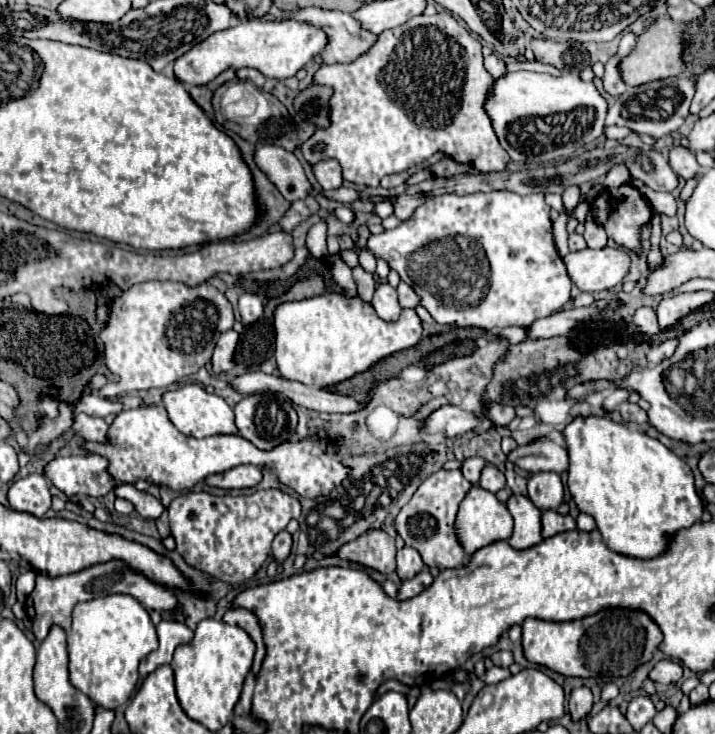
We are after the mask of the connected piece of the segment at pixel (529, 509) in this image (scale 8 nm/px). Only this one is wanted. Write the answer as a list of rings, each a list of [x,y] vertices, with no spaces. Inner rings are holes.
[[[513,495],[507,501],[507,509],[515,519],[515,529],[509,539],[509,545],[517,551],[529,549],[543,541],[541,537],[541,511],[523,495]]]

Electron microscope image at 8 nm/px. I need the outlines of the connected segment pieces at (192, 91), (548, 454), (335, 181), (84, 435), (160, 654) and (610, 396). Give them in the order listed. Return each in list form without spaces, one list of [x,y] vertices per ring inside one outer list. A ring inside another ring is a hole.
[[[189,87],[189,95],[203,107],[203,111],[213,119],[213,107],[211,107],[211,99],[213,99],[213,91],[207,87]]]
[[[537,439],[525,447],[517,447],[507,455],[517,467],[537,473],[537,471],[555,471],[563,473],[569,467],[569,455],[565,443],[555,443],[551,439]]]
[[[327,159],[327,161],[319,161],[313,167],[315,179],[323,189],[331,189],[331,187],[341,187],[343,185],[343,177],[339,171],[339,163],[335,163],[335,159]]]
[[[79,413],[73,417],[73,425],[71,429],[77,433],[77,437],[81,439],[89,439],[89,441],[99,441],[103,443],[105,435],[107,435],[107,423],[99,417],[91,417],[85,413]]]
[[[161,621],[157,625],[157,635],[159,635],[159,649],[151,651],[139,665],[139,675],[141,679],[147,677],[151,671],[155,671],[159,665],[167,665],[173,659],[173,651],[189,643],[193,639],[193,631],[179,621]]]
[[[623,389],[609,391],[609,393],[605,395],[605,401],[603,401],[603,407],[601,407],[601,409],[605,409],[605,413],[611,413],[611,411],[615,411],[627,397],[629,397],[629,391],[623,391]]]

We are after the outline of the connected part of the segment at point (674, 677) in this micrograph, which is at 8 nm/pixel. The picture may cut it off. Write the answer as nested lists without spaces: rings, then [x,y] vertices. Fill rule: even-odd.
[[[667,659],[659,661],[649,673],[649,677],[657,683],[679,683],[681,675],[683,675],[681,665],[677,661],[667,661]]]

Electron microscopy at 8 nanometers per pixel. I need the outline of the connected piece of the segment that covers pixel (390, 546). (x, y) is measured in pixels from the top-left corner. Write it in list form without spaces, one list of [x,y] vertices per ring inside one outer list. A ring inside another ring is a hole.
[[[371,529],[337,549],[345,561],[361,563],[379,573],[395,571],[395,539],[381,529]]]

